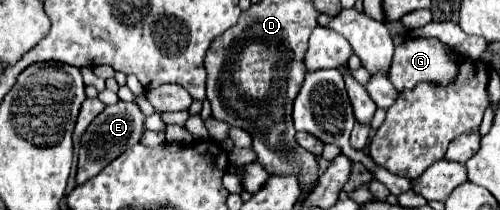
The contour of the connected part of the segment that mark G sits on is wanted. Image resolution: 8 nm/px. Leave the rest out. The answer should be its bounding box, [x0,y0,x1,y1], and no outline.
[389,38,458,92]

